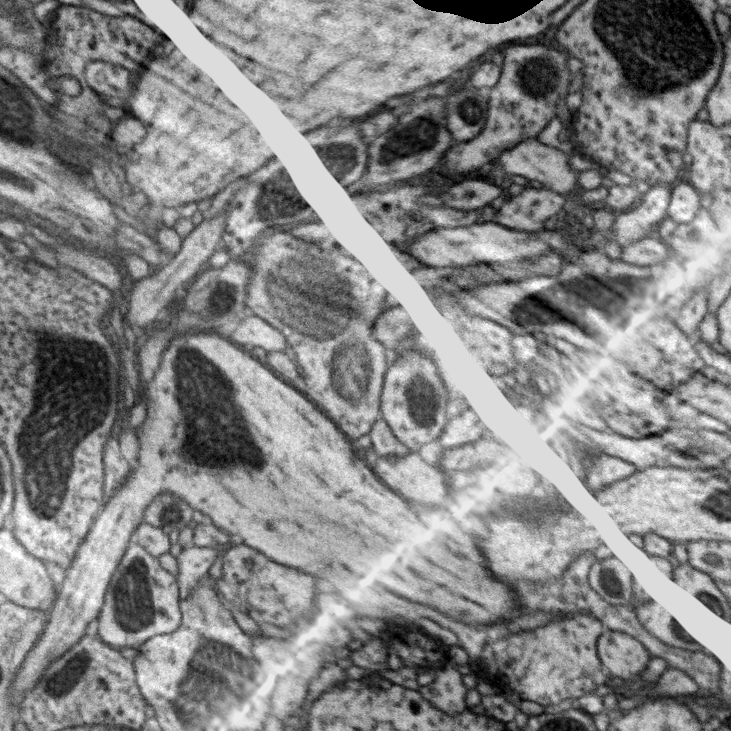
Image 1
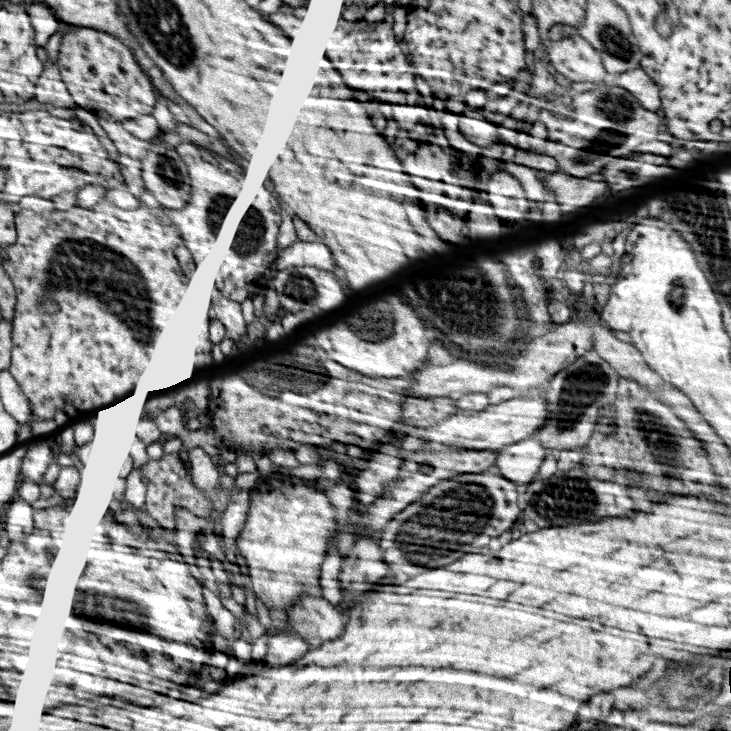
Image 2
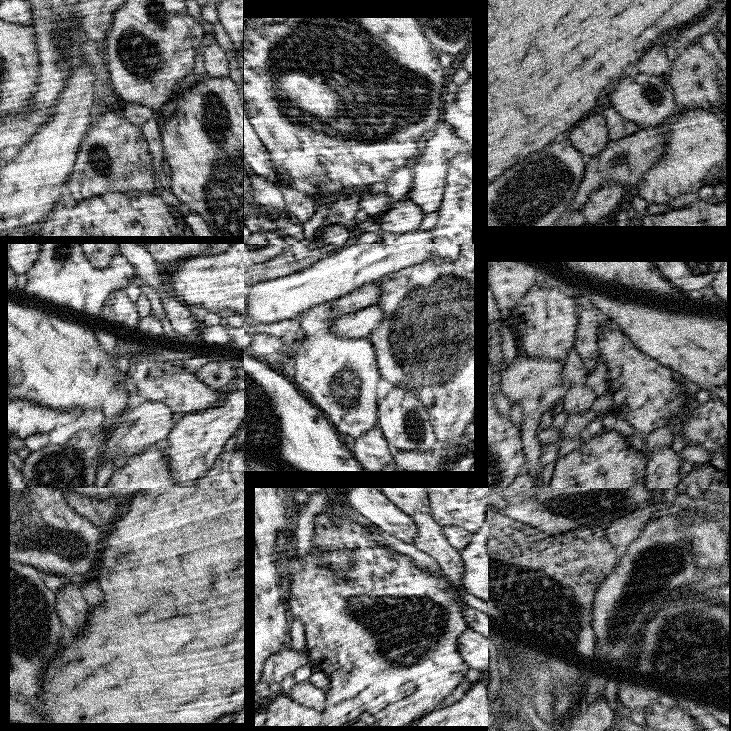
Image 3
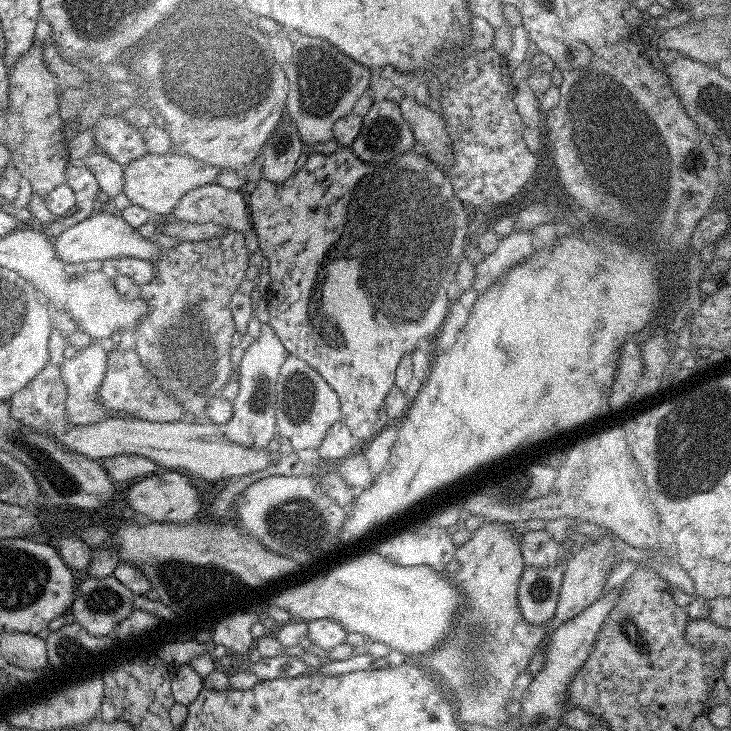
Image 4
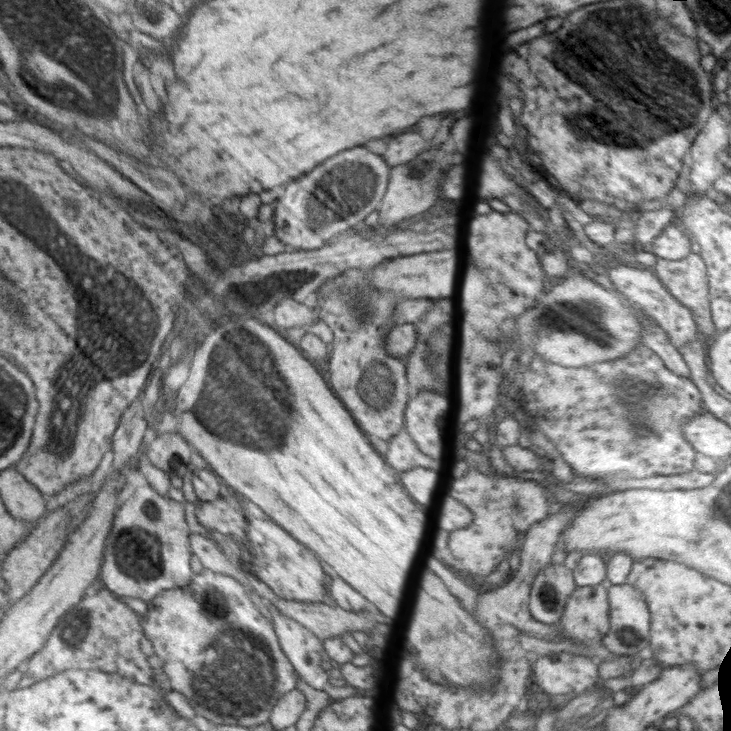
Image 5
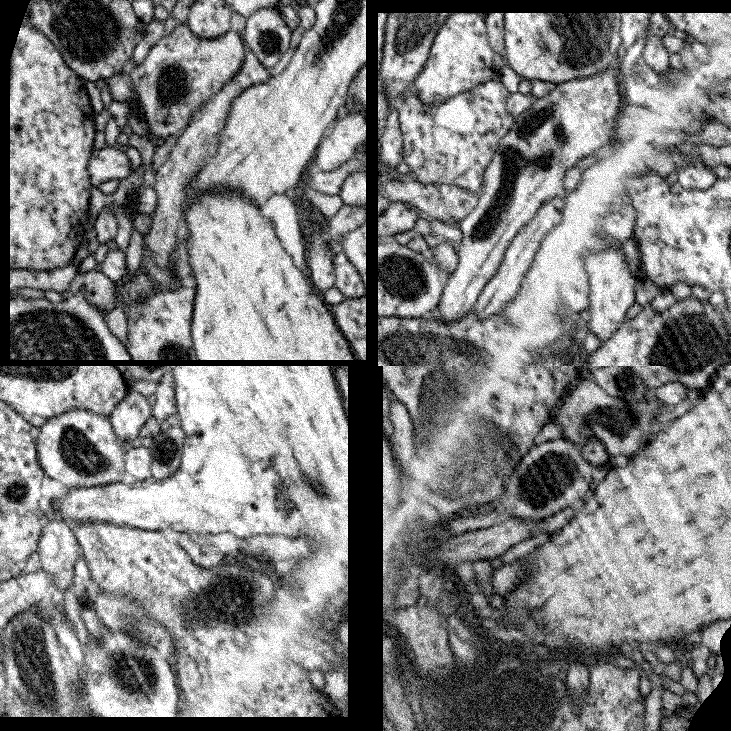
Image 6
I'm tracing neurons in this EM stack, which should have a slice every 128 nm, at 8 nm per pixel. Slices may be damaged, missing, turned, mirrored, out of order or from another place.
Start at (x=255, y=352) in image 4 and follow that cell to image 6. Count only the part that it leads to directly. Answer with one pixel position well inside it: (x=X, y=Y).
(x=360, y=187)

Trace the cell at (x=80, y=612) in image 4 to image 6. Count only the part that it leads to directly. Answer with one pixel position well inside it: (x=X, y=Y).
(x=270, y=35)

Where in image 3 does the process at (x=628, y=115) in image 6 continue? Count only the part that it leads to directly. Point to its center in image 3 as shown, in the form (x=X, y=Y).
(x=410, y=497)

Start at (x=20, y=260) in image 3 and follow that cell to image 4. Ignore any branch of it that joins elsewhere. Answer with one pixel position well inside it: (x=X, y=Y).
(x=168, y=498)

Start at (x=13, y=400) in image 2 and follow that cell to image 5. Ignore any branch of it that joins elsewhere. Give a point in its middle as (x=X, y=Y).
(x=642, y=284)

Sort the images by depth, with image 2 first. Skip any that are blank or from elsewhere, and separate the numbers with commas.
2, 3, 5, 1, 6, 4

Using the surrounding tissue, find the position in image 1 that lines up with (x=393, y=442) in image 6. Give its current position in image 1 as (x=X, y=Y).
(x=256, y=347)

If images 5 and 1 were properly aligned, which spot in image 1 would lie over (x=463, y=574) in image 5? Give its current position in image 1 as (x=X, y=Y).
(x=517, y=543)

